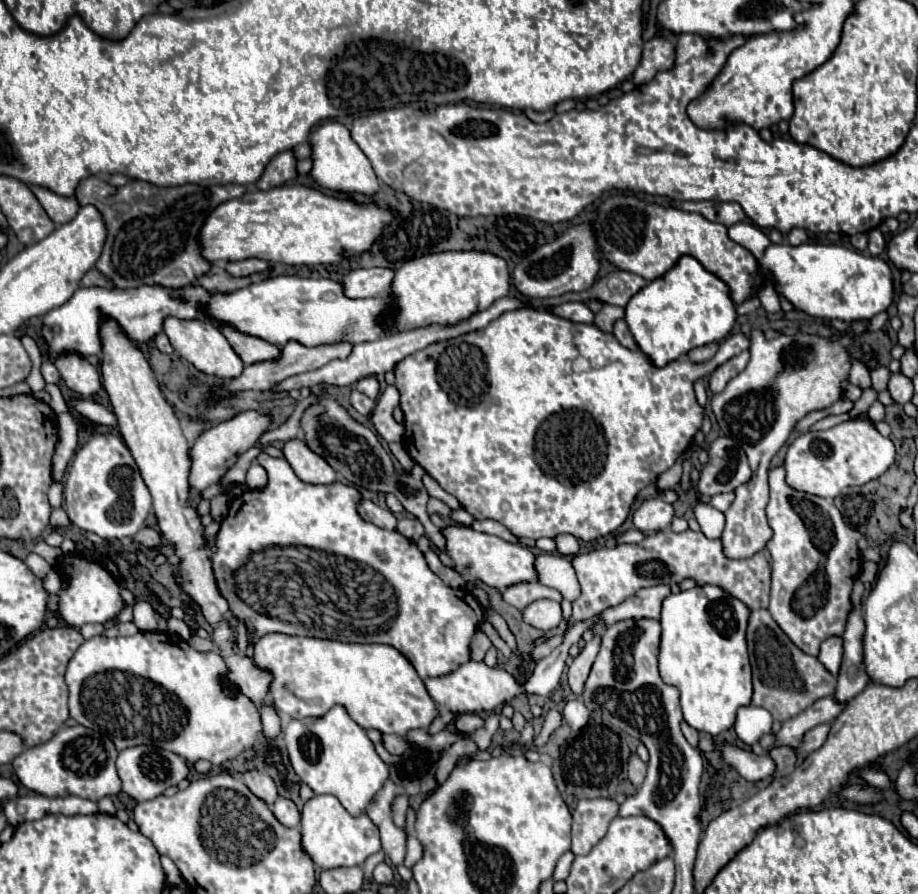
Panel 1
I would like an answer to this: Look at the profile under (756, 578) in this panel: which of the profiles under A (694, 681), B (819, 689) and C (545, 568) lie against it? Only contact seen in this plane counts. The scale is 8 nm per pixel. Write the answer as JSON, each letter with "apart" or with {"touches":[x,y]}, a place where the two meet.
{"A":{"touches":[727,593]},"B":{"touches":[759,608]},"C":{"touches":[577,580]}}

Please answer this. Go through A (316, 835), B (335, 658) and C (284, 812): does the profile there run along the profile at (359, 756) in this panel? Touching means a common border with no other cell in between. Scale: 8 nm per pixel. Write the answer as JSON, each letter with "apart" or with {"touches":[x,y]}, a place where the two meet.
{"A":{"touches":[341,804]},"B":{"touches":[329,709]},"C":"apart"}

